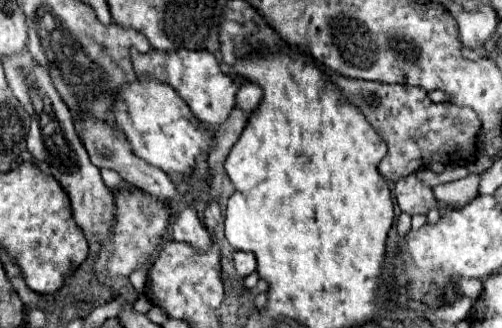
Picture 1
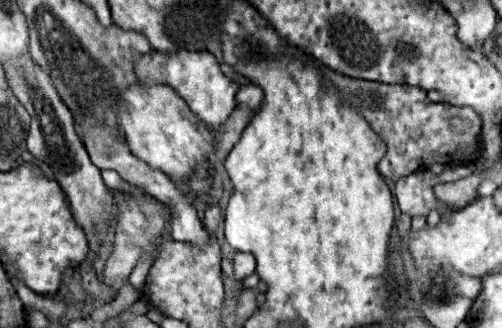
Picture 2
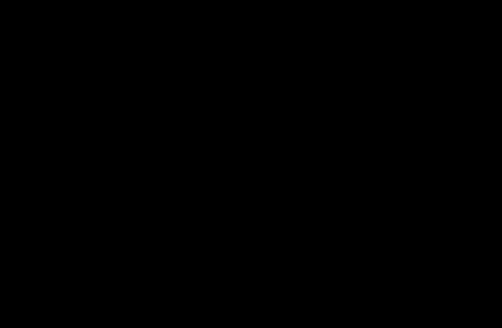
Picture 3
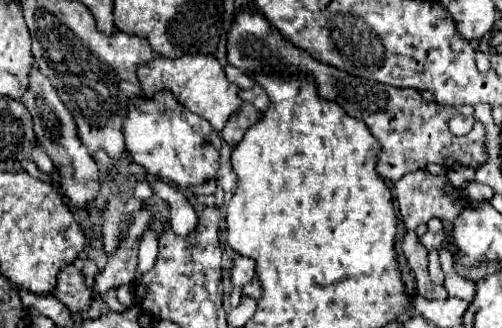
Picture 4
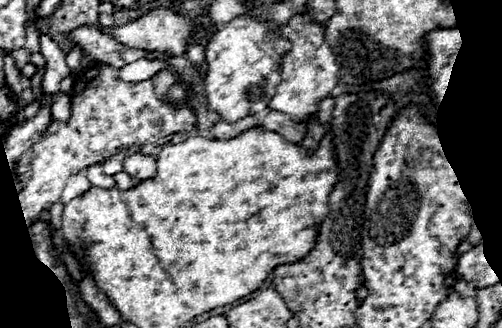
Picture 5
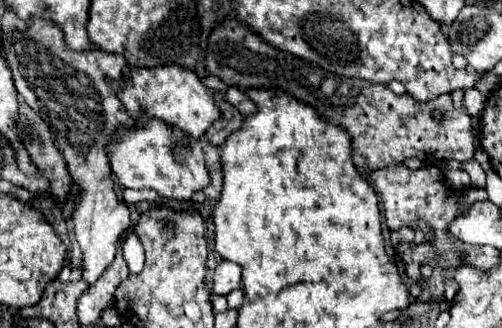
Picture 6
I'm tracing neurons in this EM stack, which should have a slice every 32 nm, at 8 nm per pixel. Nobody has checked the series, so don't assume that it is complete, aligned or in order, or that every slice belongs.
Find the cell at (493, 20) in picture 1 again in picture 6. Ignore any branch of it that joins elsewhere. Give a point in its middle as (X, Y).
(444, 0)

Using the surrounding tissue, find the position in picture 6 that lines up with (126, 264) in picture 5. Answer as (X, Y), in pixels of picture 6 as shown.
(320, 312)

